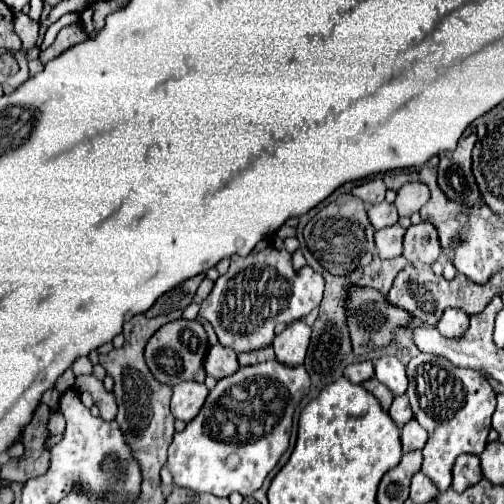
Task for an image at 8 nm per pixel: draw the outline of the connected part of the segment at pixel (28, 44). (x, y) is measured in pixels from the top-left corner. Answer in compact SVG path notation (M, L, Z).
M20 12L20 14L14 14L14 24L16 24L16 34L20 36L22 40L22 52L28 52L30 48L36 46L36 40L38 40L38 22L32 20L28 14Z

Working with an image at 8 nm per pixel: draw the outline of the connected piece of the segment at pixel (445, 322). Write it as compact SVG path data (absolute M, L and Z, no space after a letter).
M446 308L442 318L438 320L436 328L440 330L440 334L444 334L448 338L460 336L468 328L468 314L460 308Z

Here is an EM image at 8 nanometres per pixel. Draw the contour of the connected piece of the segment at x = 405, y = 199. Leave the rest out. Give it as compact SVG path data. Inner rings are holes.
M406 182L394 200L394 206L400 216L412 216L414 212L420 212L420 206L424 206L430 198L430 190L422 182Z

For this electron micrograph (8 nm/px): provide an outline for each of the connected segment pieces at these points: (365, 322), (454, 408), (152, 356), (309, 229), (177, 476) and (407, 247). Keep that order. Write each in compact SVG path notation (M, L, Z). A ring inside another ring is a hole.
M348 286L346 288L346 310L348 310L346 324L348 324L348 332L352 340L352 350L356 356L362 356L374 348L388 346L396 330L406 328L408 324L416 322L416 318L408 310L400 310L400 306L394 306L386 298L386 294L374 288L366 288L366 286Z
M434 354L414 356L410 360L406 372L408 372L408 382L410 382L406 394L410 398L414 418L428 432L428 442L422 450L422 454L424 454L422 474L428 476L438 486L440 492L446 492L452 484L452 466L454 466L456 458L464 452L482 454L482 450L486 448L486 438L490 432L490 418L496 408L496 394L492 392L492 388L488 386L488 380L480 372L470 370L470 368L456 368L446 358L434 356Z
M178 318L174 322L164 324L156 334L152 334L152 338L146 344L146 364L154 374L154 378L168 386L176 386L178 382L184 382L184 380L204 382L206 372L202 362L204 362L206 350L208 350L208 338L206 338L204 326L198 320Z
M340 194L334 202L324 206L308 224L304 226L304 240L312 252L312 256L326 268L330 274L346 276L356 268L364 268L372 264L374 258L374 228L366 216L364 202L360 202L352 194Z
M276 360L240 368L236 374L218 380L214 390L208 394L200 414L192 422L188 422L182 432L174 434L174 440L168 450L168 468L174 476L174 484L190 488L196 494L210 492L214 496L224 498L228 498L232 492L248 496L258 490L268 472L286 452L294 410L304 398L304 394L308 394L308 390L310 378L304 366L280 366Z
M428 222L410 226L404 234L404 256L414 266L432 266L440 256L440 240L436 228Z

